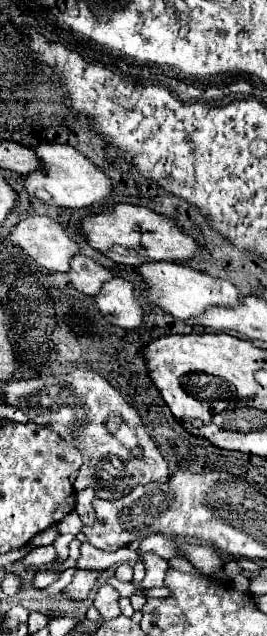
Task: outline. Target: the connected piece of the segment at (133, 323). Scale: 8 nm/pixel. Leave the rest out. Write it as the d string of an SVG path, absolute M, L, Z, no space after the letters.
M123 277L107 281L95 301L97 307L107 313L107 321L111 321L113 325L119 325L123 329L135 329L143 323L145 311L137 301L135 285Z

